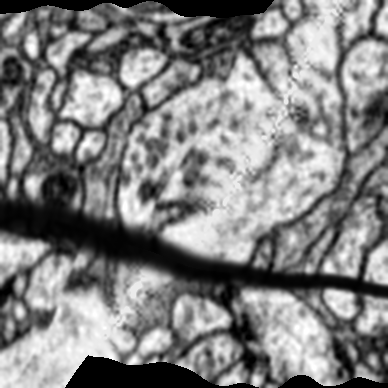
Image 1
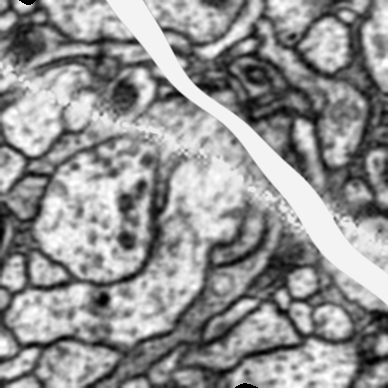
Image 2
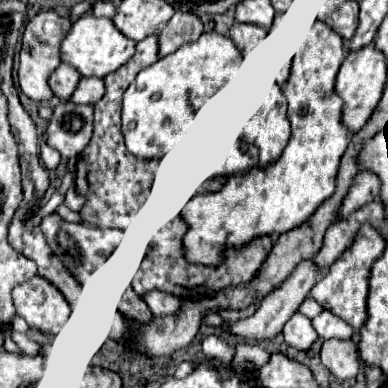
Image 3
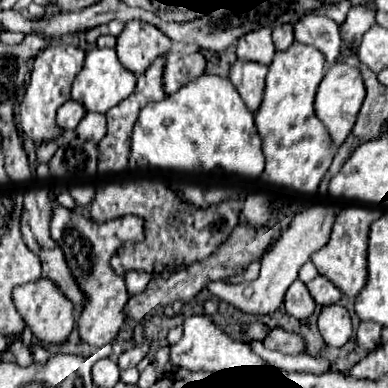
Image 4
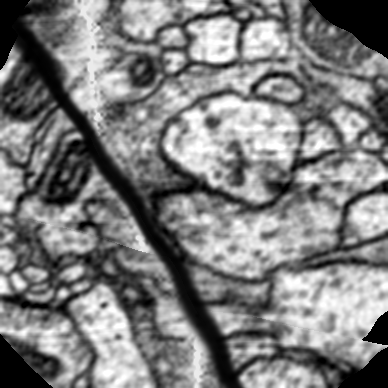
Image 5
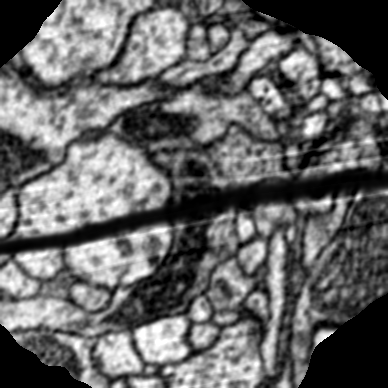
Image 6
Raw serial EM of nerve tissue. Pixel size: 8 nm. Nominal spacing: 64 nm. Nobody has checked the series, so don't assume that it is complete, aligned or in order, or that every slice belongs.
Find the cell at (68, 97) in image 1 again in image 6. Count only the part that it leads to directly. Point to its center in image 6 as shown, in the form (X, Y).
(162, 340)

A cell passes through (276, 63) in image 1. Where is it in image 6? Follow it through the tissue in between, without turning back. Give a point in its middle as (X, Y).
(43, 259)

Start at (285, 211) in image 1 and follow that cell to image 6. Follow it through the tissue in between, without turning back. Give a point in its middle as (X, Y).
(107, 180)

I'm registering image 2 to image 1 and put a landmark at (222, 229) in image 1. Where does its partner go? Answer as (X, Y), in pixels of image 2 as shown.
(204, 223)

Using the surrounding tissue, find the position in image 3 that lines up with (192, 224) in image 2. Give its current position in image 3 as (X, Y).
(234, 222)

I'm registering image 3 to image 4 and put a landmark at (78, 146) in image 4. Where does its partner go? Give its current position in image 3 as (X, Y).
(76, 109)

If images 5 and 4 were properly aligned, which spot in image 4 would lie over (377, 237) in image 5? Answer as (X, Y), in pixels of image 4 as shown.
(358, 103)

